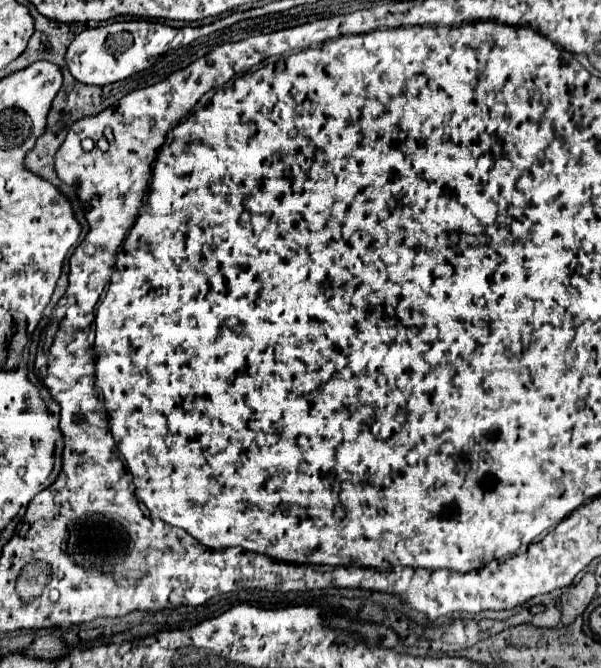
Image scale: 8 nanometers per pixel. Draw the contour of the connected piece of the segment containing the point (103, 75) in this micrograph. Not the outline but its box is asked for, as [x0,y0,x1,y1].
[66,20,178,86]

